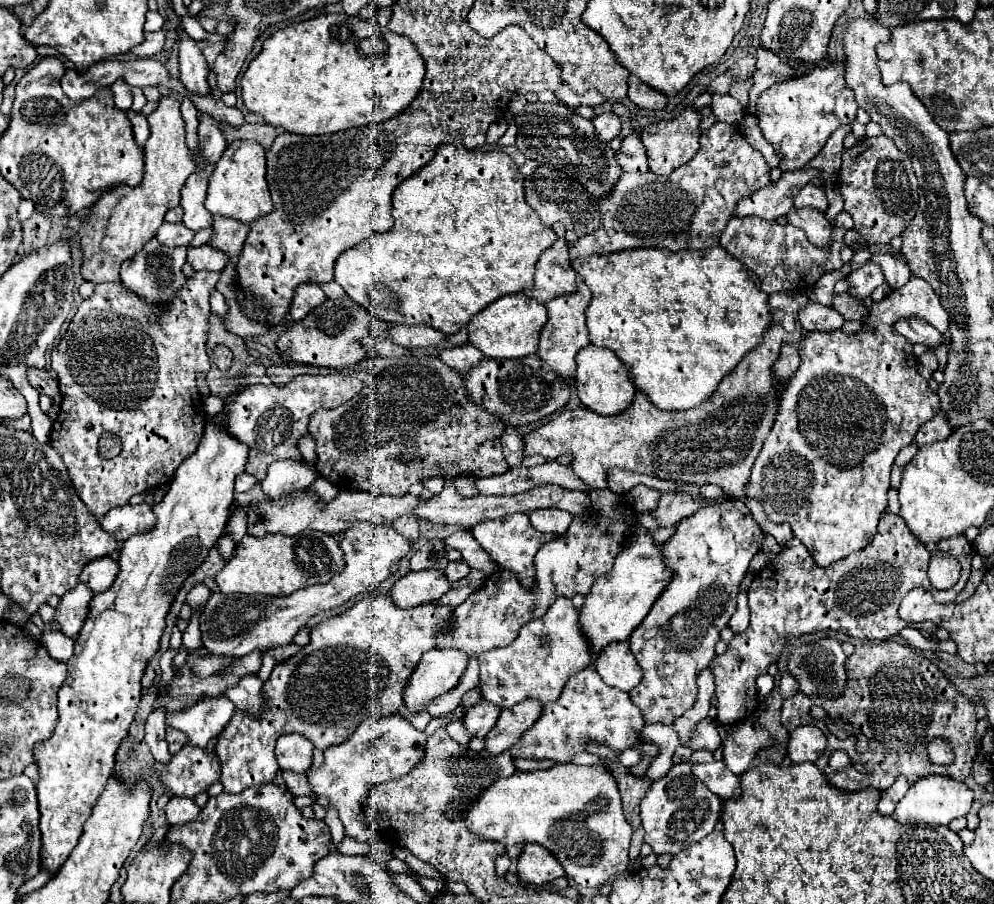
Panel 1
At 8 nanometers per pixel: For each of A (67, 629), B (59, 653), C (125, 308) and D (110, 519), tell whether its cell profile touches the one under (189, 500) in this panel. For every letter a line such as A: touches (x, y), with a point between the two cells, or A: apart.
A: touches (85, 617)
B: touches (73, 651)
C: touches (200, 439)
D: touches (146, 531)

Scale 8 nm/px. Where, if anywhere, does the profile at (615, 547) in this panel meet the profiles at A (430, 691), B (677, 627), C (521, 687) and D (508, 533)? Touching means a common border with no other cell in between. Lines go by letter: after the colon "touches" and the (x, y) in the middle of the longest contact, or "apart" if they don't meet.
A: touches (454, 648)
B: apart
C: touches (525, 624)
D: touches (534, 568)

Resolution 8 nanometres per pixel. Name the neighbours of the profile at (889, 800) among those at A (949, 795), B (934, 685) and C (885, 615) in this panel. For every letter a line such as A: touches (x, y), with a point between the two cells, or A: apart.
A: touches (899, 801)
B: touches (896, 779)
C: apart

